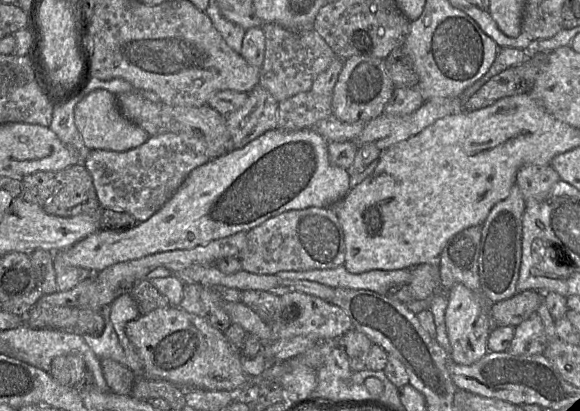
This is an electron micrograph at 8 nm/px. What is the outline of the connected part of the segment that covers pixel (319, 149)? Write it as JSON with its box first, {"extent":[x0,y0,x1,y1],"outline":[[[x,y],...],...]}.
{"extent":[54,128,350,273],"outline":[[[312,128],[299,131],[267,131],[243,148],[229,151],[192,170],[170,199],[146,221],[123,231],[101,228],[70,248],[54,253],[60,253],[62,261],[67,265],[97,273],[120,262],[160,252],[193,249],[239,232],[247,232],[290,210],[330,208],[338,204],[350,190],[350,175],[346,169],[330,162],[328,144]]]}

